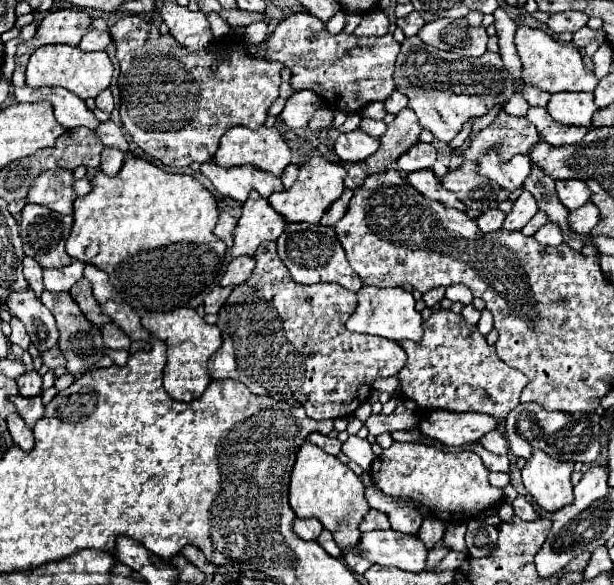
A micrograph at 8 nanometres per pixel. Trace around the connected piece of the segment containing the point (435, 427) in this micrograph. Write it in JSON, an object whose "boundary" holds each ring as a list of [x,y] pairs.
{"boundary":[[[431,412],[421,420],[421,432],[449,446],[461,446],[465,442],[477,442],[487,432],[499,426],[495,416],[485,414],[451,414]]]}

